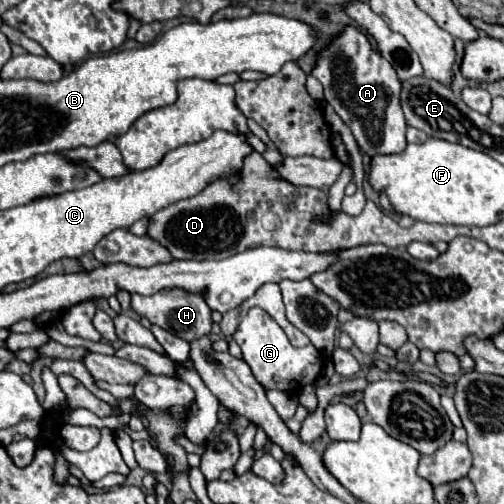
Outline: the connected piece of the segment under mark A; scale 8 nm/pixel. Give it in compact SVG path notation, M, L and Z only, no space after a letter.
M346 27L332 45L320 53L312 75L324 85L324 97L350 127L356 143L368 155L392 155L406 149L406 121L400 109L400 81L396 71L380 53L376 53L368 37L356 29Z

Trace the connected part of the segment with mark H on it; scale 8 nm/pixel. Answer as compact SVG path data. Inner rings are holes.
M164 289L164 291L158 291L158 293L150 295L150 297L132 293L132 309L138 315L146 317L150 323L160 325L162 329L174 333L176 337L180 337L184 341L192 341L196 337L208 335L210 333L210 327L212 327L212 317L210 317L212 311L206 305L204 297L202 295L188 293L184 289Z

